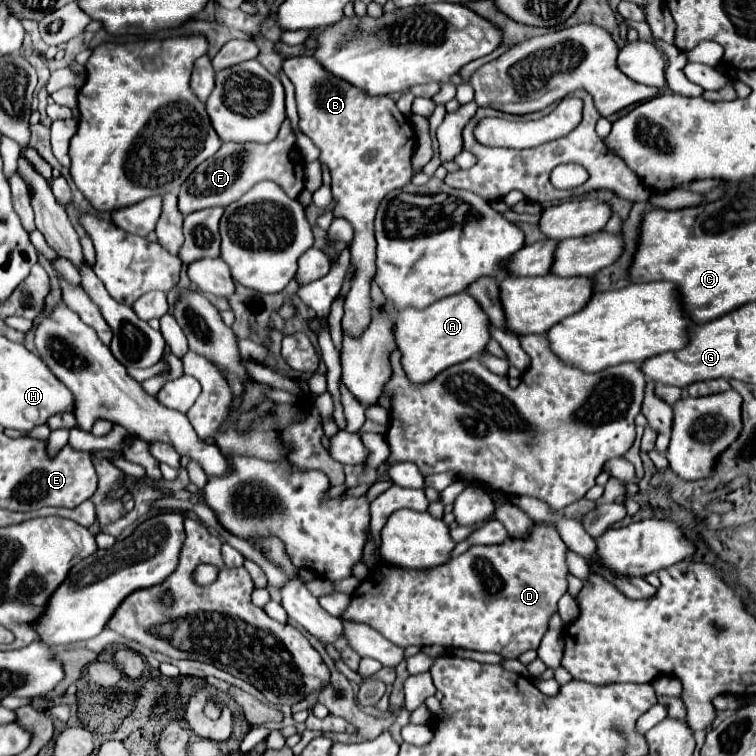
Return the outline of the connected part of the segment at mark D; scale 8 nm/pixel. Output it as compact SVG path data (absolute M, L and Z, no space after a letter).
M391 486L387 492L379 494L373 502L371 502L371 534L373 534L373 542L375 542L375 556L379 558L379 564L369 572L369 576L357 586L357 590L353 592L351 596L351 604L349 608L343 612L341 620L347 620L347 622L359 622L359 624L369 624L371 628L375 628L377 632L381 632L387 640L391 640L393 644L401 646L401 648L407 648L411 644L415 646L443 646L443 648L467 648L467 650L479 650L479 652L495 652L495 654L501 654L505 658L517 658L519 654L527 652L527 650L537 650L539 648L539 642L543 638L543 634L547 632L547 626L549 626L549 620L551 616L557 612L557 602L559 598L567 592L567 576L569 576L569 568L567 568L567 544L561 540L561 536L557 536L557 530L551 528L551 526L545 526L545 524L535 524L535 532L531 532L529 538L521 540L521 538L507 538L503 544L497 544L497 546L473 546L469 548L465 554L453 558L453 562L447 562L439 568L433 568L433 570L409 570L409 568L401 568L401 566L393 566L393 564L387 564L381 556L379 556L379 544L381 544L381 528L385 526L389 514L401 510L401 508L411 508L411 510L427 510L429 506L429 500L425 498L425 492L423 490L413 490L413 488L403 488L403 486Z

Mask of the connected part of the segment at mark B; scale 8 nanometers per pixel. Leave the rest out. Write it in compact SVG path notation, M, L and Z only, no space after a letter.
M309 56L305 58L289 58L283 62L283 70L295 84L297 96L297 112L299 112L299 130L311 138L311 142L319 148L319 160L325 162L331 170L331 188L335 200L335 216L345 216L353 228L355 238L351 242L351 262L355 266L355 276L351 290L345 300L345 316L343 330L359 336L369 320L371 320L371 296L369 296L369 280L375 274L375 230L373 220L381 200L395 188L411 182L411 154L413 154L413 128L411 122L397 110L395 100L389 96L369 96L357 86L351 86L347 80L331 74L319 60Z

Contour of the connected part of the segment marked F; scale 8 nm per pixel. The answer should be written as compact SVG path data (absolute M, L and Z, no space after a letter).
M285 120L277 138L269 144L233 144L225 142L215 156L205 160L195 168L195 172L181 184L177 208L181 214L191 214L195 210L211 208L211 206L229 206L237 198L241 198L247 190L251 190L257 182L271 180L279 184L289 198L297 198L305 188L305 160L301 152L295 148L295 132Z

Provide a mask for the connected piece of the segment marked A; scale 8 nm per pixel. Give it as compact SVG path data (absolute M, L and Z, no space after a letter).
M459 292L447 296L445 300L437 300L429 308L403 308L395 316L395 338L397 348L403 352L403 368L415 384L425 384L437 376L437 372L479 356L487 342L489 334L489 318L483 308L469 296L467 292Z

